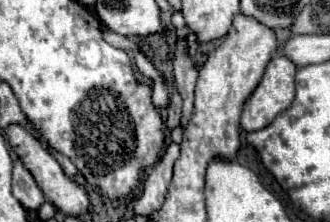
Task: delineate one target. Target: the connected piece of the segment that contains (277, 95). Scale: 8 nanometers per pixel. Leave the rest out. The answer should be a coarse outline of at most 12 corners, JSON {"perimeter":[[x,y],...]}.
{"perimeter":[[267,64],[243,106],[241,128],[257,132],[295,98],[297,66]]}

